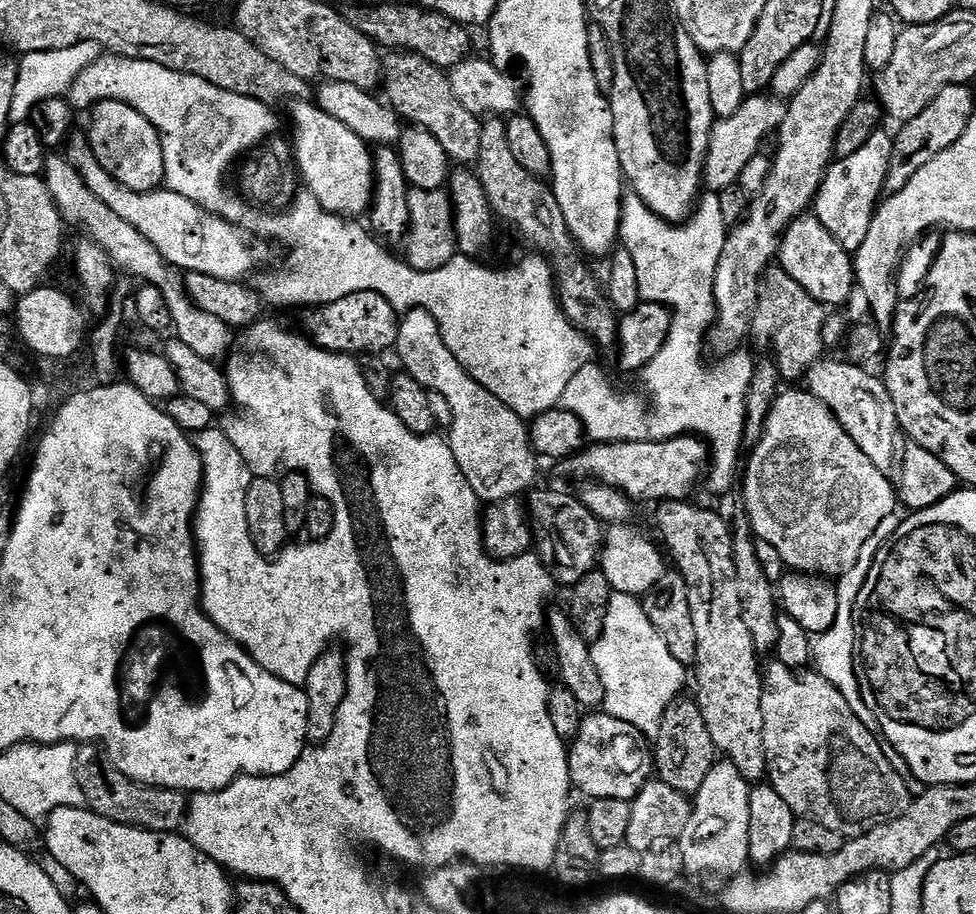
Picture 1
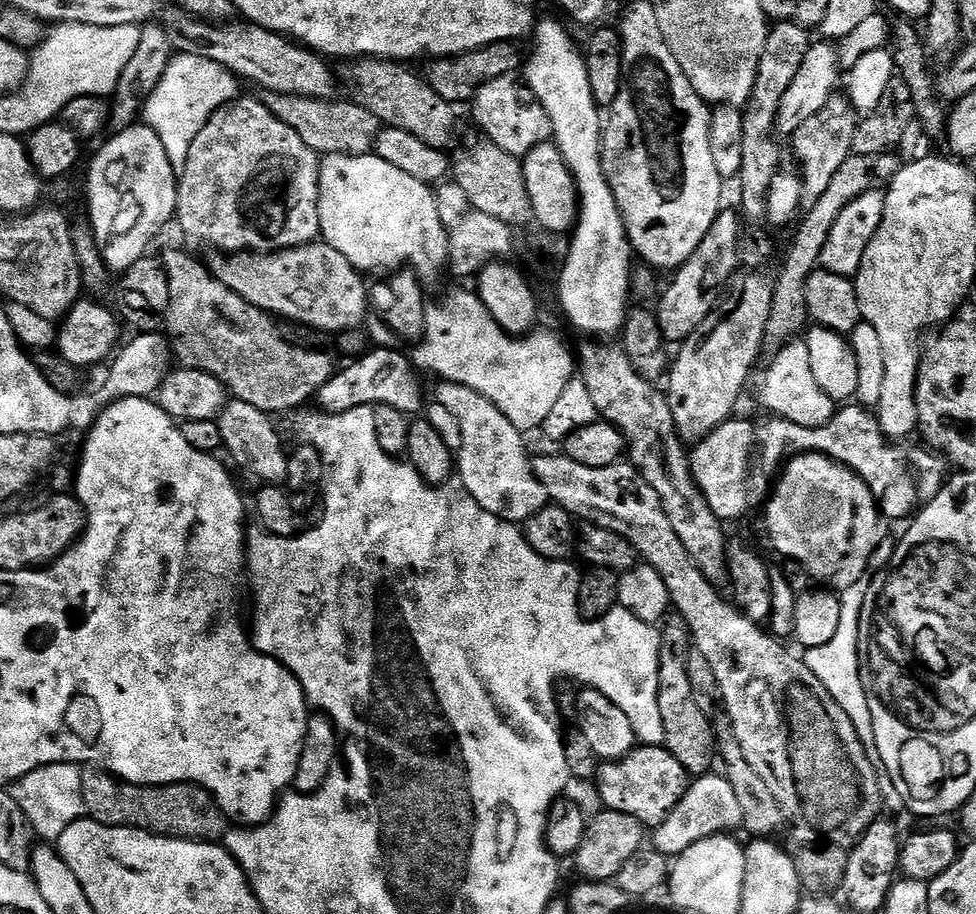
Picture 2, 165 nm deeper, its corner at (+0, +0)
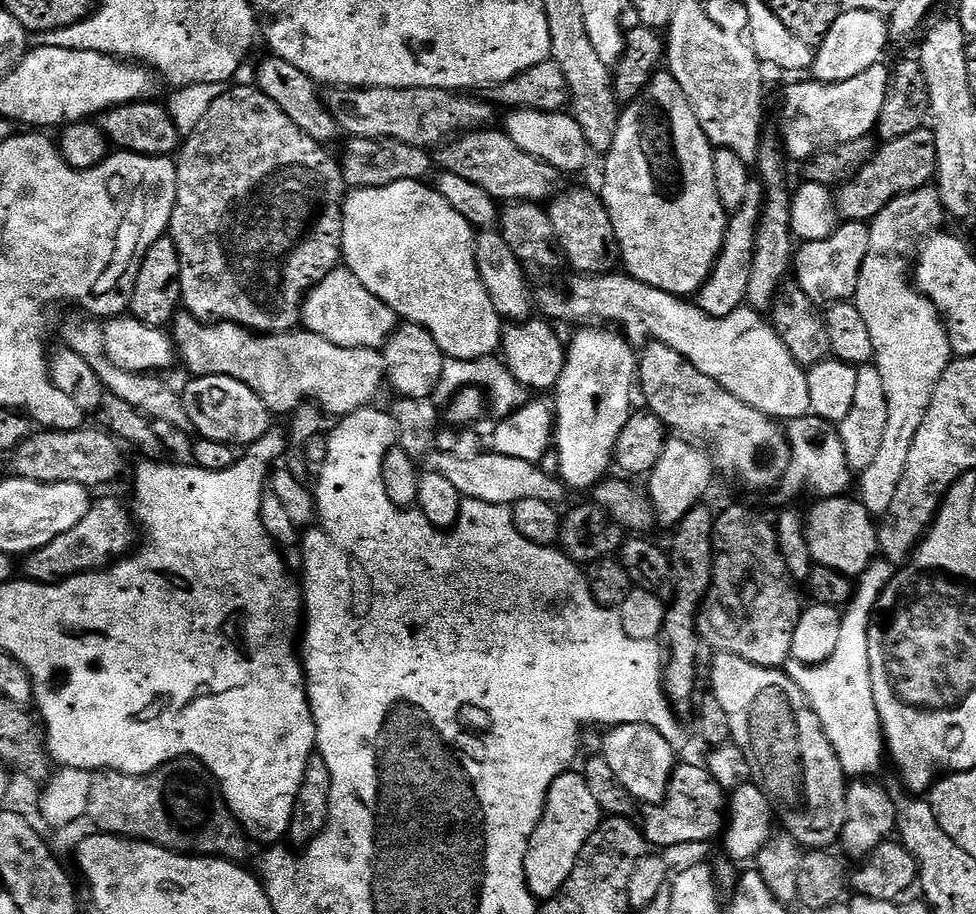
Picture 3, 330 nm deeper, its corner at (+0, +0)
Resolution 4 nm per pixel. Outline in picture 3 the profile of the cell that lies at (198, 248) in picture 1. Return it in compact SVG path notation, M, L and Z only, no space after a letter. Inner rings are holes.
M338 266L326 276L321 284L317 284L304 297L302 324L307 331L326 338L326 342L334 342L334 346L380 350L388 343L388 339L392 337L392 333L396 331L398 317L394 310L390 310L390 306L386 306L386 302L382 302L377 296L370 294L370 290L366 290L366 286L362 286L362 282L358 282L358 278L348 267Z

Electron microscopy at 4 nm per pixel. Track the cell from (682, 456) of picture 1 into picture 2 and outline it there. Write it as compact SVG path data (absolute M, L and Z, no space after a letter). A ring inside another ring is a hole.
M856 402L843 405L826 426L798 426L789 420L767 418L761 424L733 418L695 444L690 452L692 477L706 494L710 510L725 522L740 520L747 512L763 505L770 495L770 485L789 458L801 452L817 452L839 460L866 482L870 494L885 521L907 521L917 511L918 497L909 461L897 445L884 435L880 422L866 407ZM773 475L773 476L772 476ZM913 511L913 512L912 512ZM912 512L912 513L911 513ZM909 515L909 516L908 516ZM908 516L908 517L907 517Z

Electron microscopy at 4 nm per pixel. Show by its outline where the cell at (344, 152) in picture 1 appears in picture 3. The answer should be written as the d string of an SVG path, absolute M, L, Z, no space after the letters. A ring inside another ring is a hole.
M407 180L406 182L394 182L390 186L369 186L349 191L344 201L343 263L358 278L358 282L362 282L362 286L366 286L370 294L386 302L386 306L390 306L390 310L394 310L401 321L425 328L434 338L434 342L438 342L438 346L444 351L447 359L480 360L483 356L492 356L495 348L497 351L502 344L502 321L494 310L494 302L490 302L490 294L486 294L486 286L482 286L482 278L478 274L476 265L477 229L473 228L469 220L462 218L462 214L458 214L454 206L450 206L450 202L439 190L435 187L427 188L428 186L427 183L419 180Z

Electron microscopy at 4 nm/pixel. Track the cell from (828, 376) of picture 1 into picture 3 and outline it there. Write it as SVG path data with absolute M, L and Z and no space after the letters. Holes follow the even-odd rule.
M576 274L571 278L564 292L544 292L541 296L539 293L539 311L541 308L548 312L544 314L549 321L565 320L575 326L618 326L624 339L633 346L643 346L649 341L665 344L702 370L706 378L714 378L734 398L777 422L811 413L807 371L791 356L772 324L763 324L760 321L763 319L747 307L715 320L705 316L695 303L646 286L627 274Z

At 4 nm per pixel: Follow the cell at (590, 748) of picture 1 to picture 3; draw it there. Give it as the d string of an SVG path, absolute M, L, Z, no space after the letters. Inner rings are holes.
M677 763L663 804L647 809L642 831L656 850L680 848L683 844L700 844L721 835L726 827L726 793L708 773L707 767Z

